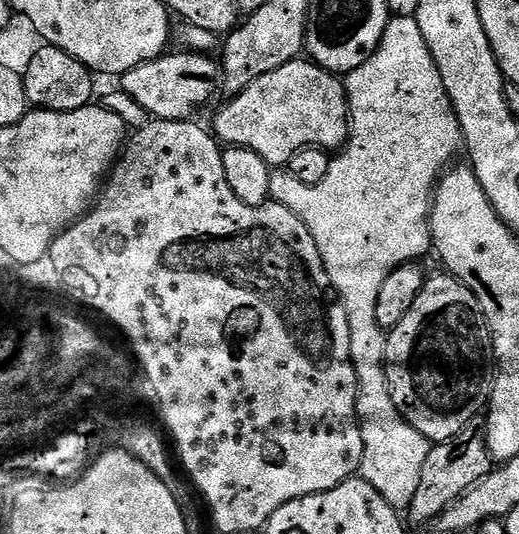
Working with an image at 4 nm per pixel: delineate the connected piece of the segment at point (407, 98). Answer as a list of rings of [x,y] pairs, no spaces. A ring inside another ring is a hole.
[[[392,16],[386,26],[386,32],[382,34],[382,42],[378,46],[378,50],[374,54],[370,54],[370,58],[366,62],[362,62],[362,66],[358,66],[358,70],[347,73],[343,77],[343,82],[348,95],[348,140],[344,147],[331,157],[326,176],[316,185],[306,185],[300,182],[290,171],[276,170],[272,172],[270,178],[268,195],[275,203],[286,206],[291,212],[298,214],[298,218],[302,218],[306,230],[310,230],[310,238],[314,238],[314,246],[318,246],[318,254],[322,254],[322,266],[326,266],[326,274],[332,283],[335,299],[342,306],[342,310],[346,310],[346,323],[350,325],[350,358],[354,362],[354,370],[358,378],[356,416],[360,419],[360,429],[362,430],[362,462],[358,473],[359,479],[370,482],[370,486],[374,486],[374,490],[378,490],[378,494],[382,494],[382,498],[386,498],[386,502],[390,502],[390,506],[394,506],[398,510],[407,510],[410,502],[414,502],[414,494],[417,492],[418,482],[422,478],[422,465],[426,462],[430,441],[422,434],[418,434],[418,430],[414,430],[414,426],[410,426],[410,422],[406,422],[406,418],[402,418],[398,406],[394,406],[394,398],[390,398],[390,386],[384,369],[388,332],[382,326],[378,326],[378,294],[382,291],[382,285],[386,282],[386,278],[390,278],[390,274],[394,274],[394,270],[398,270],[398,266],[423,261],[423,256],[427,252],[431,253],[433,251],[430,217],[432,215],[434,189],[440,177],[453,163],[451,160],[459,152],[461,155],[464,148],[464,135],[460,129],[456,112],[452,109],[450,98],[446,94],[442,74],[438,74],[438,66],[426,46],[426,38],[422,38],[422,29],[418,27],[415,16]]]

